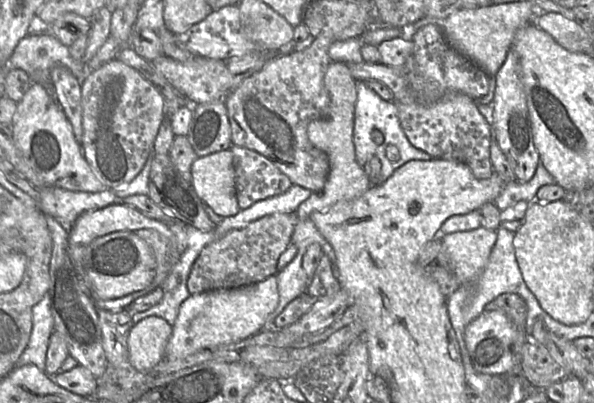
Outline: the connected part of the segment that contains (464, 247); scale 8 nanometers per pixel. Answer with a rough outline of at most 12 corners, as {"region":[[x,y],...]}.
{"region":[[497,231],[439,237],[461,285],[487,266]]}

